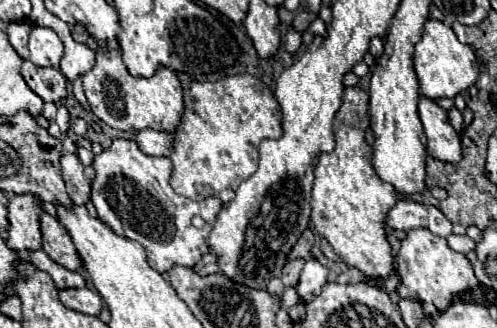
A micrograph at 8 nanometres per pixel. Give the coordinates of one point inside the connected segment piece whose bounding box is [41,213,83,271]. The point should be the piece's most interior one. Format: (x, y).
(57, 243)

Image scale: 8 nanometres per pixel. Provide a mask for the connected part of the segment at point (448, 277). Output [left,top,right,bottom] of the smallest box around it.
[397,229,479,311]

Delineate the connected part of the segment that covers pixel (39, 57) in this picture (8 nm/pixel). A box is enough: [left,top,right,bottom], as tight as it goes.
[29,25,63,67]

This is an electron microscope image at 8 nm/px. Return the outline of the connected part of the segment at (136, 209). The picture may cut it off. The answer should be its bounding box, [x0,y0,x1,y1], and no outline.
[91,139,225,273]

